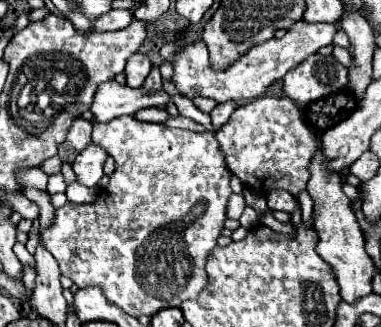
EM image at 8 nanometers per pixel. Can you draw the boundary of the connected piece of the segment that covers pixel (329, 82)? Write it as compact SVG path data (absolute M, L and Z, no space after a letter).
M313 54L283 78L283 92L295 102L309 104L347 86L347 68L333 56Z

